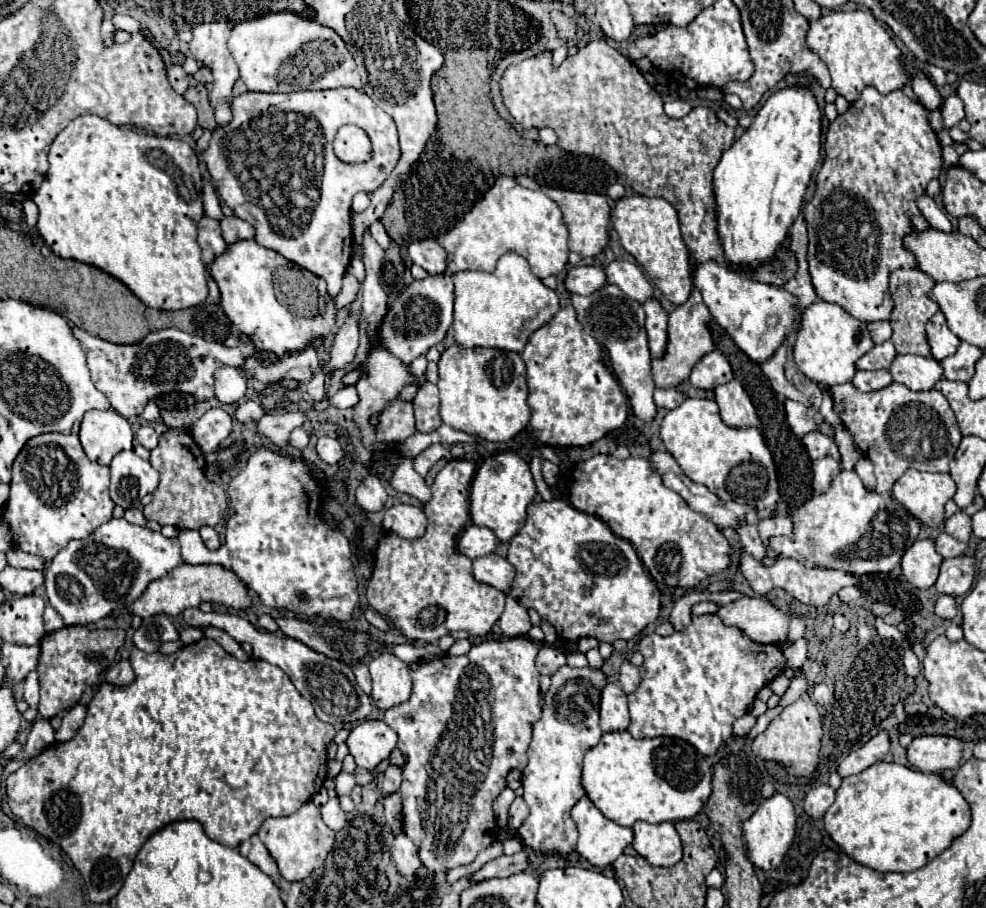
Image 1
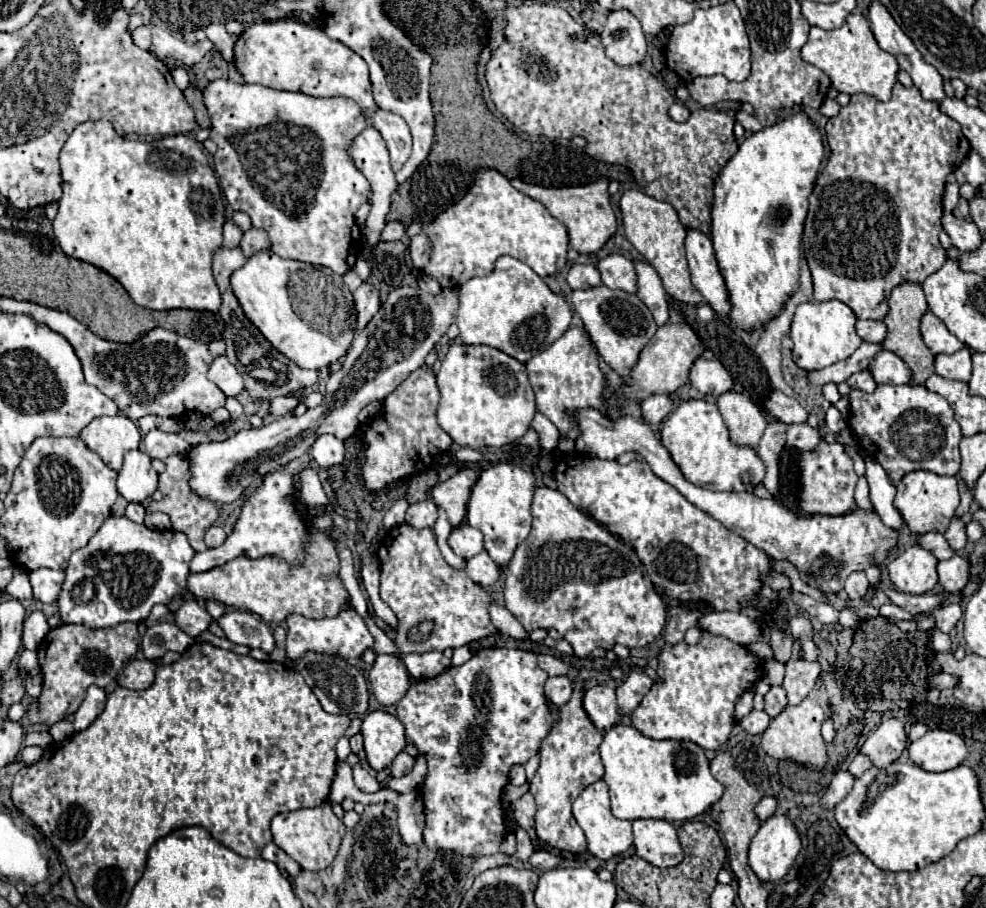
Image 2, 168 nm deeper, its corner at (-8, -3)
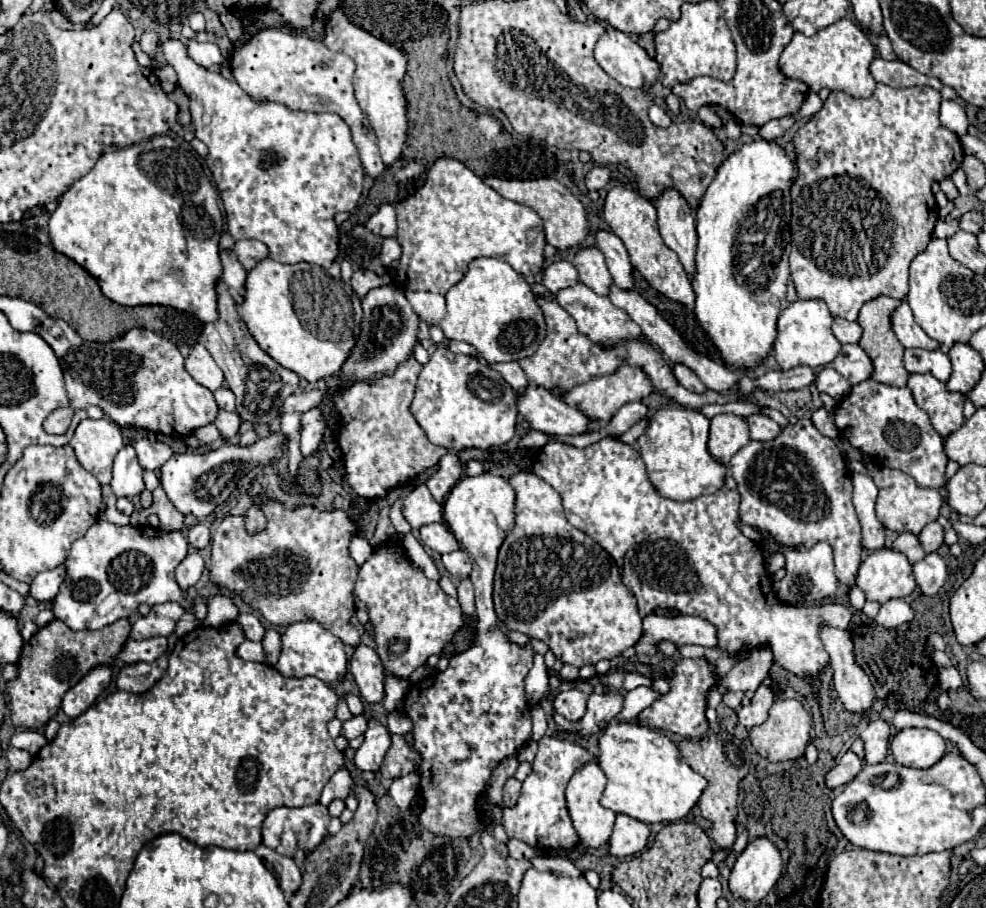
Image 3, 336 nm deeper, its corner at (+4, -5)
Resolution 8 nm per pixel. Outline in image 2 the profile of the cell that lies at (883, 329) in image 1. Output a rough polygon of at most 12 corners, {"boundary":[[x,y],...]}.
{"boundary":[[859,320],[857,334],[865,342],[883,342],[887,326]]}

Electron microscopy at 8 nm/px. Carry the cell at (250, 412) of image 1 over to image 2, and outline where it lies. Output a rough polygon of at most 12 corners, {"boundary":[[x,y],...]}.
{"boundary":[[289,396],[269,402],[269,416],[289,414],[299,400]]}

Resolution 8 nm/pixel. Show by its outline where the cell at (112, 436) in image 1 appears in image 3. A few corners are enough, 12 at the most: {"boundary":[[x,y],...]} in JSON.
{"boundary":[[109,418],[81,420],[71,438],[79,464],[101,484],[125,446]]}

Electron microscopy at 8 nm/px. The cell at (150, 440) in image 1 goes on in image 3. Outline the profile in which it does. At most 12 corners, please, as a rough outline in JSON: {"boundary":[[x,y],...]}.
{"boundary":[[135,440],[143,470],[157,472],[173,456],[167,444]]}

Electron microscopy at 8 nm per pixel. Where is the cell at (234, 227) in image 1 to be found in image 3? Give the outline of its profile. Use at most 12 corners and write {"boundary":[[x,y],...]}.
{"boundary":[[239,240],[233,248],[241,266],[249,272],[269,256],[259,240]]}

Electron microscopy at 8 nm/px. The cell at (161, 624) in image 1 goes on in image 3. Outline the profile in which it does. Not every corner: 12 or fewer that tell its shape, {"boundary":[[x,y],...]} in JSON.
{"boundary":[[163,636],[141,642],[127,640],[125,664],[153,662],[169,652]]}

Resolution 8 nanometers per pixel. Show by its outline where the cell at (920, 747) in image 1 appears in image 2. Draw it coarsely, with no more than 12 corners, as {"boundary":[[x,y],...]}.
{"boundary":[[929,730],[909,744],[927,772],[947,772],[969,756],[965,740]]}

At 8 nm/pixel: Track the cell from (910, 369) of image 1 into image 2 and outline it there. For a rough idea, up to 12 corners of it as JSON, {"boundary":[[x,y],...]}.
{"boundary":[[883,350],[871,366],[877,384],[913,386],[913,372]]}

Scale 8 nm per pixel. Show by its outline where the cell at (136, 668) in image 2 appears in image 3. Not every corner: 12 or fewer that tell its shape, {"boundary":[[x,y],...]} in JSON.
{"boundary":[[157,662],[125,666],[117,688],[143,694],[163,676]]}

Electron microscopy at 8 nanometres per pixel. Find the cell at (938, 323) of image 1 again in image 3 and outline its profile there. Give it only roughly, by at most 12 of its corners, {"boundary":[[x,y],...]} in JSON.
{"boundary":[[905,300],[893,310],[891,328],[905,348],[937,350],[915,322]]}

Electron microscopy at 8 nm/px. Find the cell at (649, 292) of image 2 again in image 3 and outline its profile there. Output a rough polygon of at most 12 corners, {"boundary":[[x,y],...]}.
{"boundary":[[597,230],[603,252],[613,282],[633,290],[629,254],[619,236]]}

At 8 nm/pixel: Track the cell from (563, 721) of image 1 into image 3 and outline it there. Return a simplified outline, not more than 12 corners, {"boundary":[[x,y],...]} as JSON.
{"boundary":[[541,738],[513,808],[509,838],[567,850],[579,842],[565,806],[571,774],[595,756]]}

